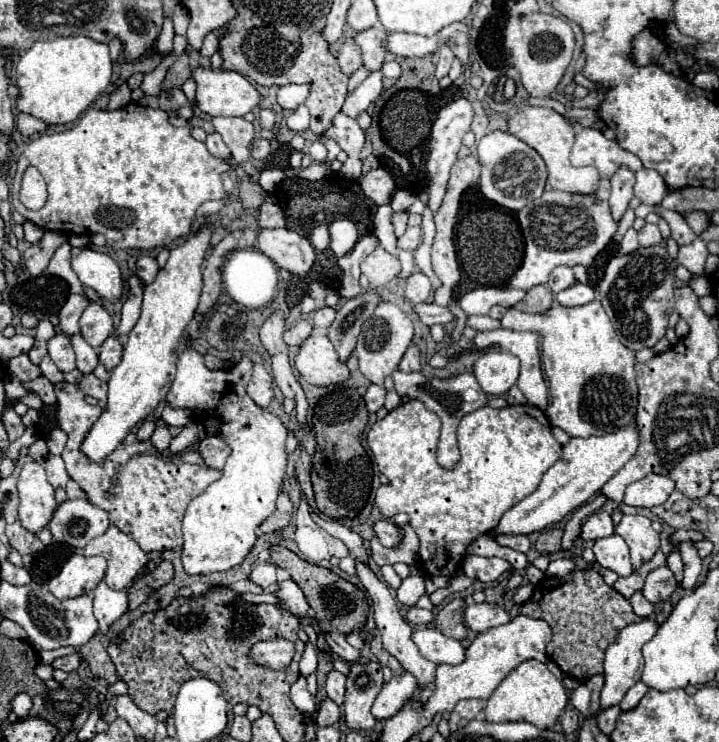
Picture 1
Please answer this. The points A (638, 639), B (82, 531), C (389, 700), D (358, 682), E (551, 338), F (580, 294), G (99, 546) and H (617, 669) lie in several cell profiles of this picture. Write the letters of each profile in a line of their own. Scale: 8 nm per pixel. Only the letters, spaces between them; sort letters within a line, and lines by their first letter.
A H
B
C
D
E
F
G

